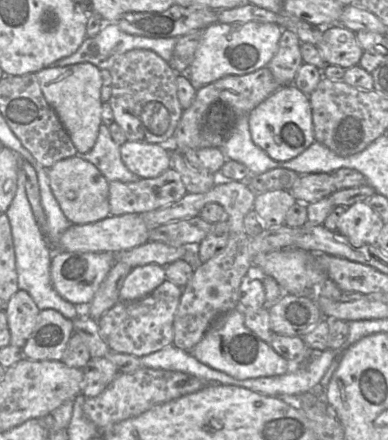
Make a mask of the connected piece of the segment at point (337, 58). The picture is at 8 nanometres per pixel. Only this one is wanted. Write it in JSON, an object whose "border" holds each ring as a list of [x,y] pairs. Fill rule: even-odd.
{"border":[[[341,24],[324,27],[316,47],[327,65],[345,69],[358,65],[364,53],[355,33]]]}

